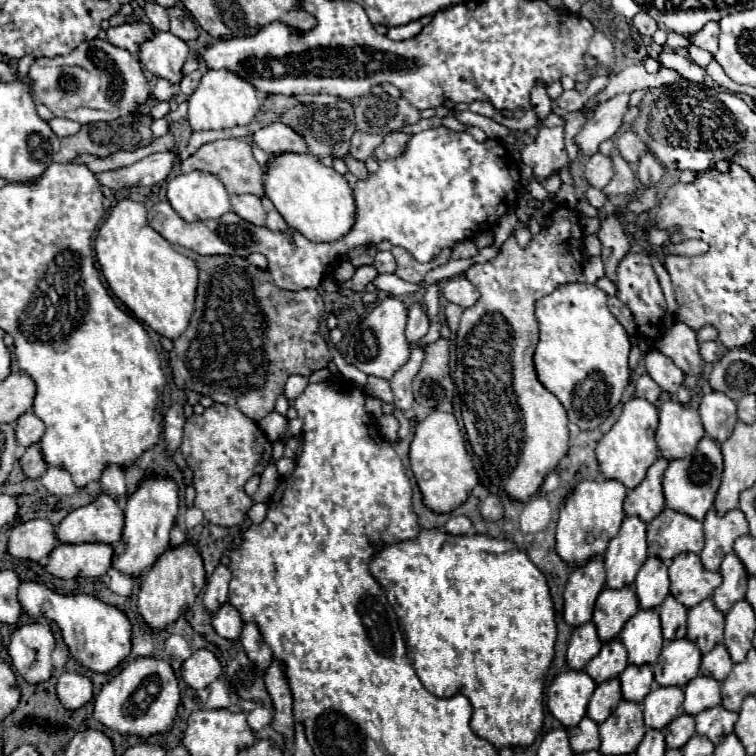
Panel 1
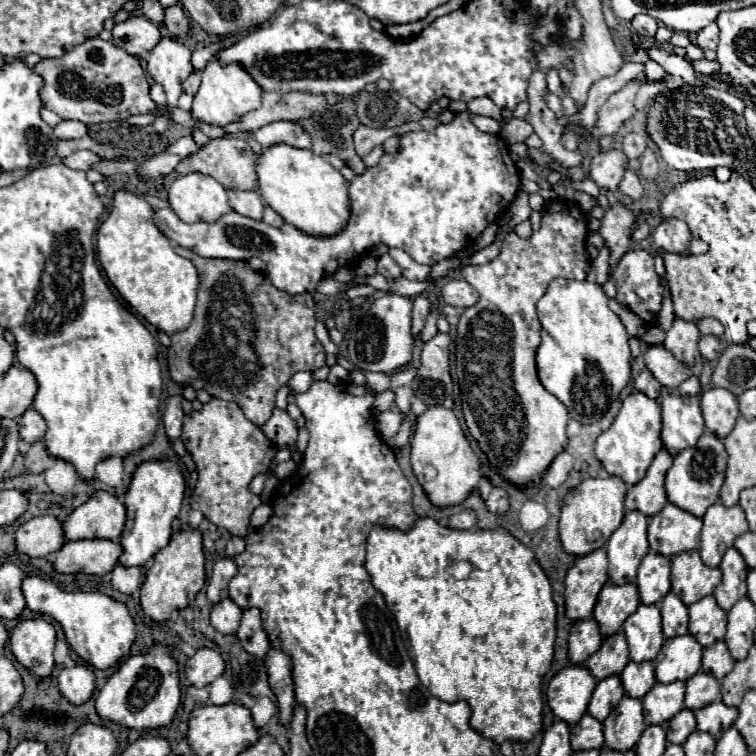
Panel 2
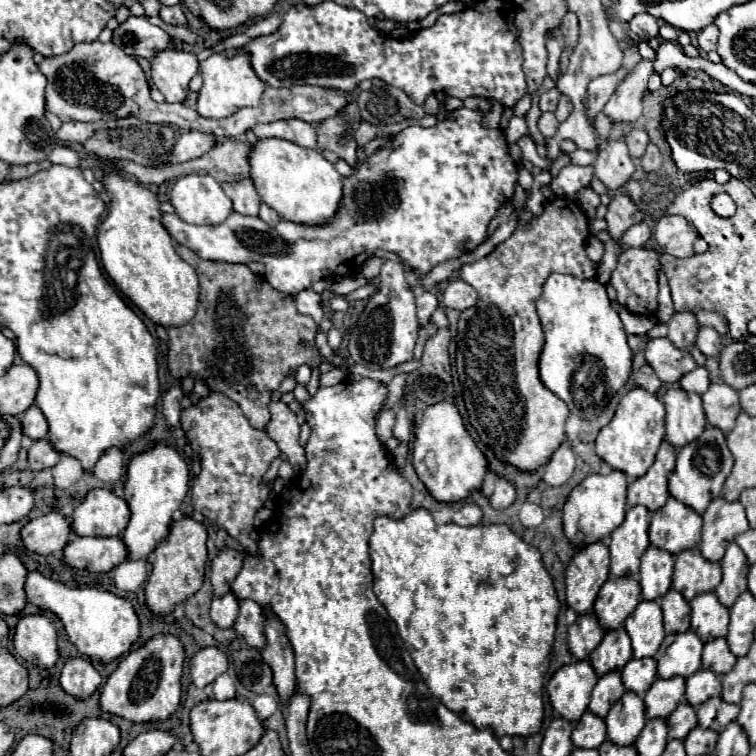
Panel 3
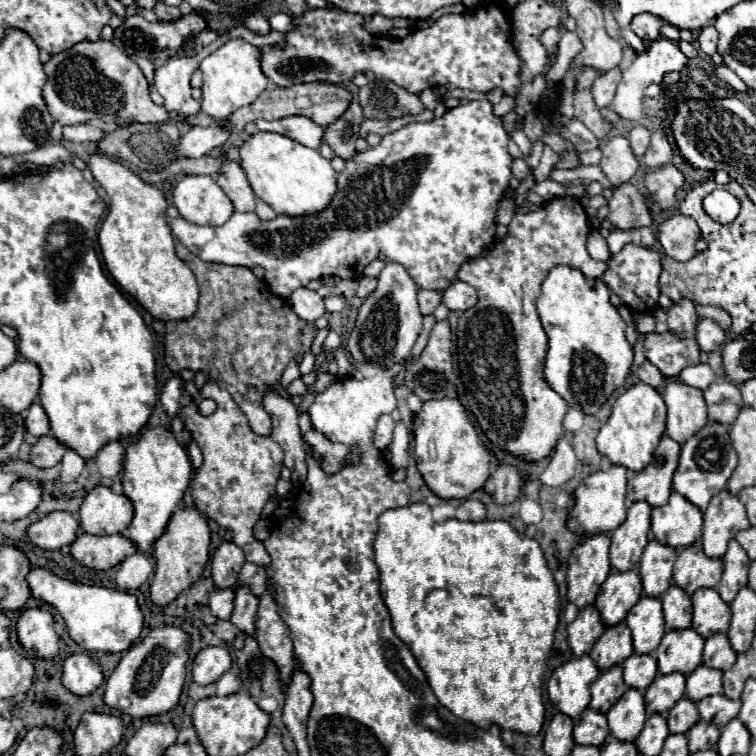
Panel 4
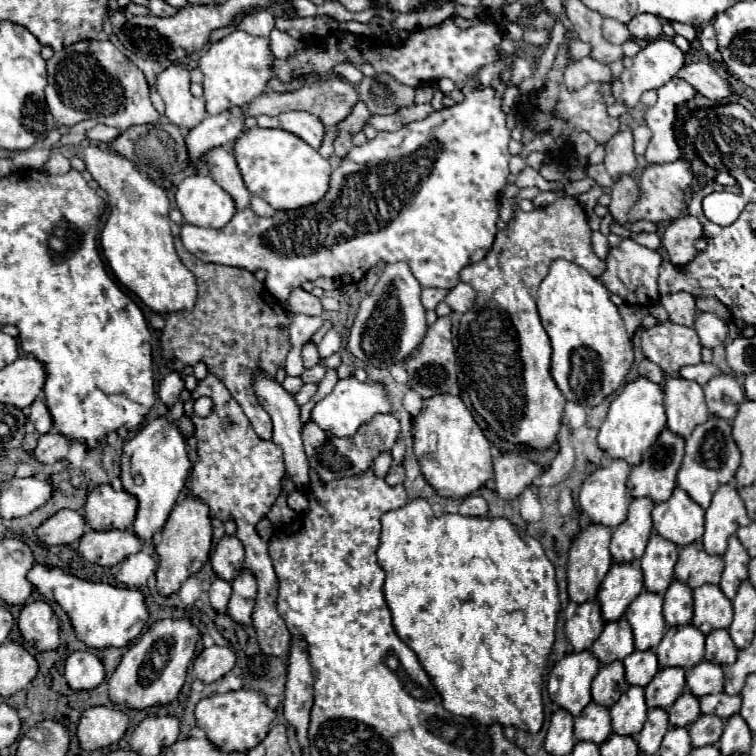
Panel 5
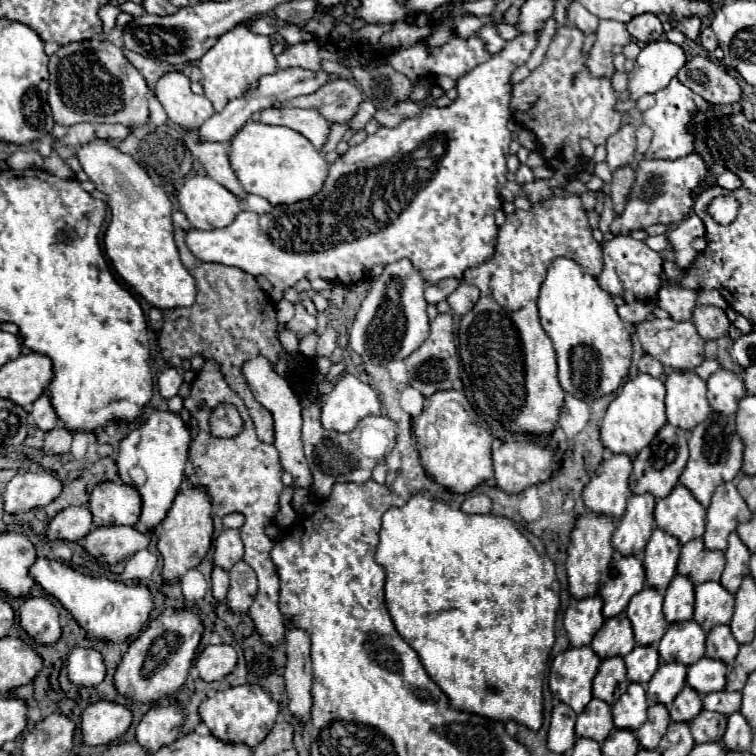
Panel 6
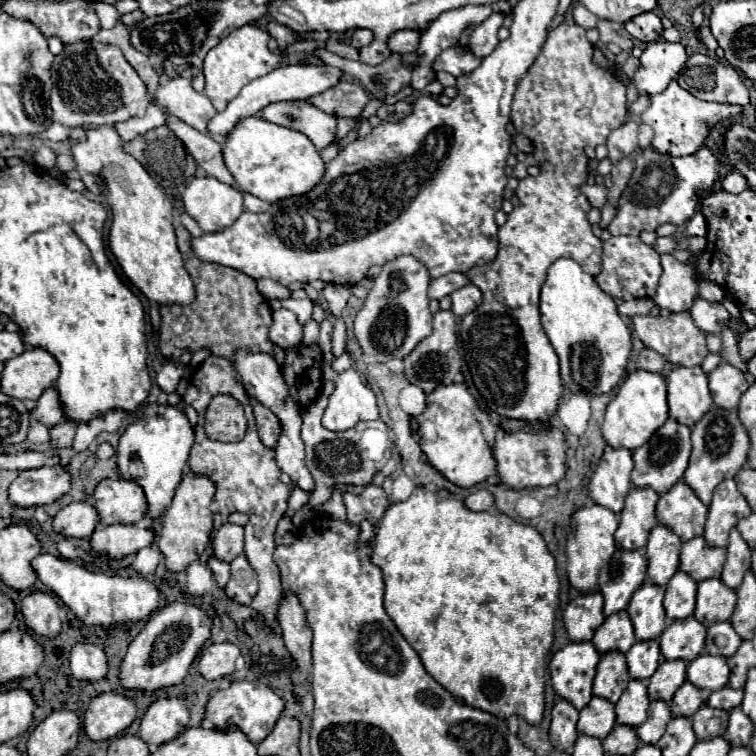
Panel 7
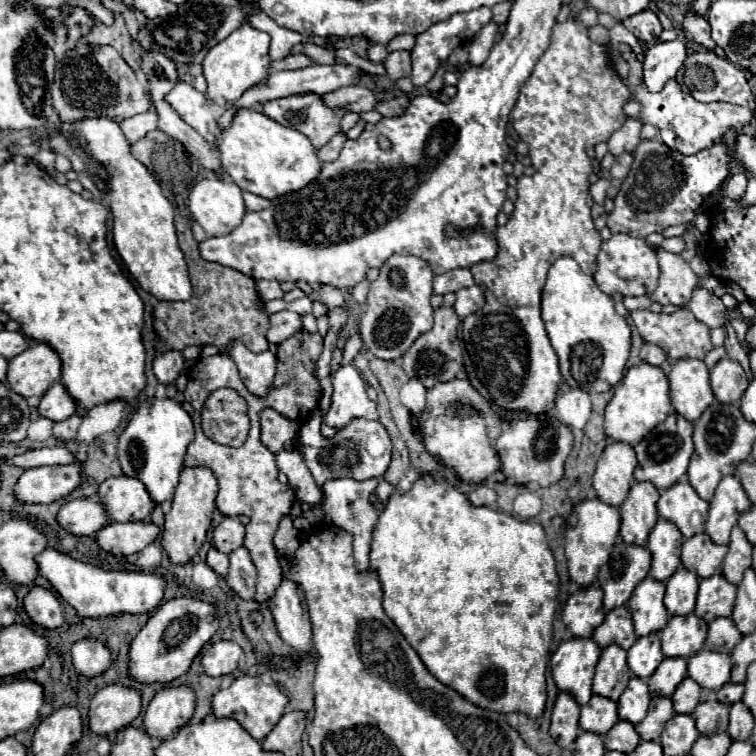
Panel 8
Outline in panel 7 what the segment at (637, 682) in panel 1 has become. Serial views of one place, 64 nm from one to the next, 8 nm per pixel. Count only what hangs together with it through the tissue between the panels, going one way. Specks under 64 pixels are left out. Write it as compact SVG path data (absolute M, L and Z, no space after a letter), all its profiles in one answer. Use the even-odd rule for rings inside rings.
M648 640L648 642L636 642L628 652L626 652L626 662L630 676L634 680L648 680L652 672L656 672L660 664L660 646L658 640Z

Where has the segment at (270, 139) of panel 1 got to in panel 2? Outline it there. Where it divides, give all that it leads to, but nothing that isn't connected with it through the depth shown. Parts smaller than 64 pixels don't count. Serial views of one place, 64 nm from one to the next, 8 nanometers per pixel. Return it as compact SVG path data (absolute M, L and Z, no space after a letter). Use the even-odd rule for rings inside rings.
M272 122L254 132L254 138L258 144L266 150L276 144L288 144L294 148L310 148L312 140L310 136L294 122Z

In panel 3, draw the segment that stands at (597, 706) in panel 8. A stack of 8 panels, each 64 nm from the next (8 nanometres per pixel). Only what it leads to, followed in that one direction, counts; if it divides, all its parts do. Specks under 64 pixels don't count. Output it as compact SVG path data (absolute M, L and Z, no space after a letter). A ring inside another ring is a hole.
M586 710L580 722L574 726L572 744L576 748L598 748L604 740L606 740L604 720Z

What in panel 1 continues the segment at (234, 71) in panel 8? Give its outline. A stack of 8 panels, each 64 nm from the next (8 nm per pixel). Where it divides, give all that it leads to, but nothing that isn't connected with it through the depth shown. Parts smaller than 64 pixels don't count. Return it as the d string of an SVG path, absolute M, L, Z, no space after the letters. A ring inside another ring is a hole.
M206 70L198 88L188 98L188 122L192 132L246 126L254 120L258 110L260 110L260 96L252 88L252 84L224 70Z

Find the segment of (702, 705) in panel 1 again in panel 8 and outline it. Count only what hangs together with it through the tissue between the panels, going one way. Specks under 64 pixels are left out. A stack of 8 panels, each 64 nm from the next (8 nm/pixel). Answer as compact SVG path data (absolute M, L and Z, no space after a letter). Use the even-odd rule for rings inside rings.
M700 650L688 658L688 676L708 690L720 690L730 680L730 656L722 652Z

